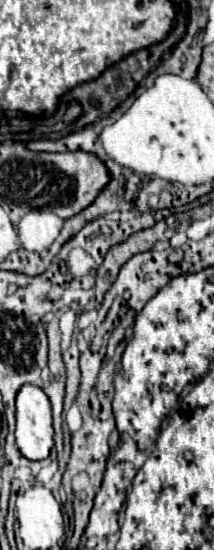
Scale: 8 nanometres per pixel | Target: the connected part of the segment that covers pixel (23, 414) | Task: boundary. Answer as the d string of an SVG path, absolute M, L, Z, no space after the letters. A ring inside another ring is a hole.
M22 386L16 396L16 444L28 460L48 458L54 446L50 400L38 386Z

